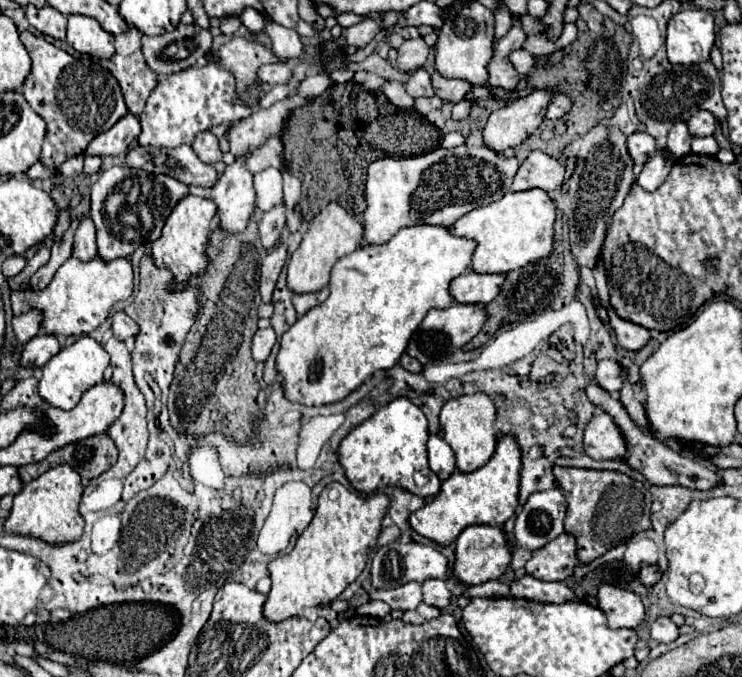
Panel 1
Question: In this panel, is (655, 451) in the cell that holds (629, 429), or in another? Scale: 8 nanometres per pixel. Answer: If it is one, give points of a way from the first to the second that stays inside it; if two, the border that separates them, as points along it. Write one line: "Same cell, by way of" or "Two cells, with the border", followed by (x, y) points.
Same cell, by way of (644, 439)

